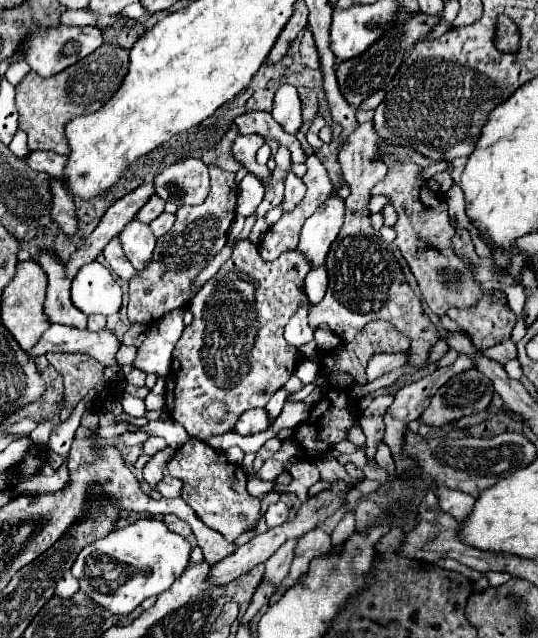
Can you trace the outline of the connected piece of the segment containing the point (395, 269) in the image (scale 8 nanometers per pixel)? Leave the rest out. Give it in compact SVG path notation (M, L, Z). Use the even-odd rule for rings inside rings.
M365 122L357 126L357 130L347 138L343 150L339 152L339 164L343 170L343 178L351 188L351 194L345 198L345 222L341 226L341 232L327 254L327 294L319 304L309 306L307 318L313 330L321 324L327 324L341 342L351 342L351 338L355 338L355 334L359 334L367 322L385 318L399 332L411 338L407 364L423 368L427 364L431 346L435 346L441 334L423 312L421 300L407 284L393 252L389 250L389 244L383 242L381 234L373 230L369 222L369 192L387 174L387 164L377 158L377 144L379 138L373 130L373 124Z

